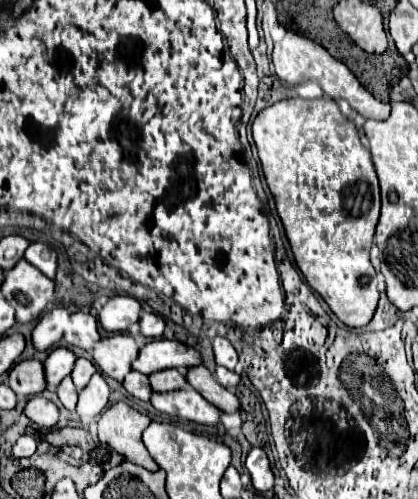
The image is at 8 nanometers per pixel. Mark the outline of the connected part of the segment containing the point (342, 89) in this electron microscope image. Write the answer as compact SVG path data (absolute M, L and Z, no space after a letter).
M289 32L289 38L283 38L273 46L273 66L279 76L279 80L297 86L297 96L305 100L317 100L317 98L333 98L341 110L343 116L355 116L361 114L365 118L373 120L385 120L389 118L391 106L385 102L379 102L373 98L355 78L355 74L337 58L333 58L321 44L315 40L301 36L297 32Z

